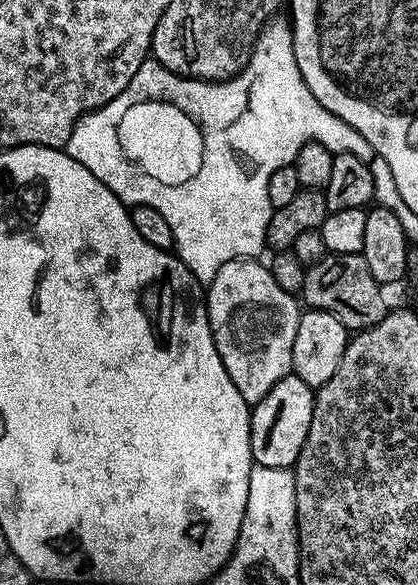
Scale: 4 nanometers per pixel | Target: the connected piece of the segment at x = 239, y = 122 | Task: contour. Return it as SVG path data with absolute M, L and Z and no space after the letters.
M277 16L265 22L264 29L260 31L256 41L256 47L252 49L250 60L242 73L235 74L233 78L225 78L223 82L184 78L180 74L167 70L161 62L155 60L144 62L142 68L138 68L138 72L134 72L134 80L130 80L130 84L121 94L114 96L114 100L93 110L91 114L86 114L77 120L66 152L71 158L78 160L78 164L90 168L90 172L94 172L94 176L98 176L98 180L102 180L102 184L106 184L110 188L110 192L114 192L125 206L129 208L149 206L154 208L154 212L161 214L166 220L166 224L170 224L176 257L183 260L186 268L190 268L190 272L196 277L201 287L206 288L212 283L218 268L222 268L222 264L230 264L230 260L235 258L256 260L261 257L260 253L266 250L268 225L273 211L268 195L270 176L274 176L274 172L278 172L278 168L292 165L302 144L307 142L322 144L326 148L330 148L330 152L335 155L353 154L358 156L358 160L367 163L371 162L374 157L373 148L366 140L366 136L362 136L354 128L350 128L350 124L346 124L346 120L338 120L338 116L334 116L334 112L322 108L322 104L318 104L318 100L314 100L314 92L310 92L310 88L306 88L306 80L302 80L302 72L298 72L298 60L294 60L294 36L291 21L287 17Z

